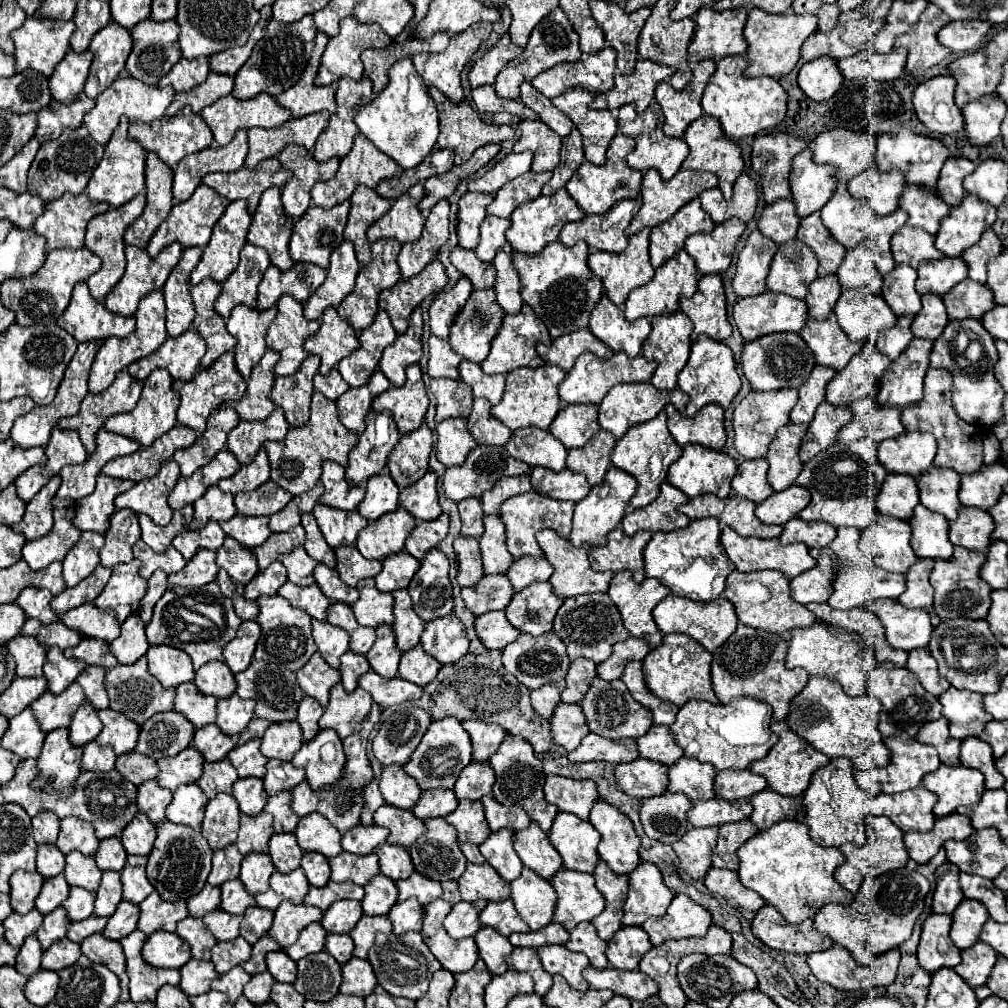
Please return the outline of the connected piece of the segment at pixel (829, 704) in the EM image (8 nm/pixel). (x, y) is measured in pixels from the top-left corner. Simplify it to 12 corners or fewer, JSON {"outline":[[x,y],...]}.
{"outline":[[811,677],[785,723],[855,769],[891,759],[881,703]]}

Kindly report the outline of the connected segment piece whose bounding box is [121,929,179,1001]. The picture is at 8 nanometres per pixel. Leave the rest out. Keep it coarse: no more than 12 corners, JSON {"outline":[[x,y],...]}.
{"outline":[[147,935],[121,939],[133,1001],[155,1001],[177,985],[179,969],[155,969],[141,957]]}

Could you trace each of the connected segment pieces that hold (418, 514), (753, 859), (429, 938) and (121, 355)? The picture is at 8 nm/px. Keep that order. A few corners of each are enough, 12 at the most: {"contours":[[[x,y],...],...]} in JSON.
{"contours":[[[437,475],[405,487],[399,503],[417,519],[441,515]],[[779,821],[739,847],[739,879],[789,923],[855,897],[837,847]],[[451,903],[425,907],[421,935],[451,973],[463,973],[479,959],[475,939],[455,941],[443,919]],[[163,293],[135,311],[137,327],[97,351],[89,391],[101,393],[131,361],[167,339]]]}

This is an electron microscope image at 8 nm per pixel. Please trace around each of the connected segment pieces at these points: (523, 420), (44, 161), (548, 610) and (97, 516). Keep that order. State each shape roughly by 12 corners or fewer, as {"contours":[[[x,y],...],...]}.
{"contours":[[[557,365],[507,373],[493,415],[509,429],[549,429],[561,409]],[[85,125],[41,145],[29,191],[85,191],[103,145]],[[551,583],[513,595],[507,619],[519,631],[553,629],[563,599]],[[97,475],[77,505],[79,531],[105,533],[115,497],[135,481]]]}

